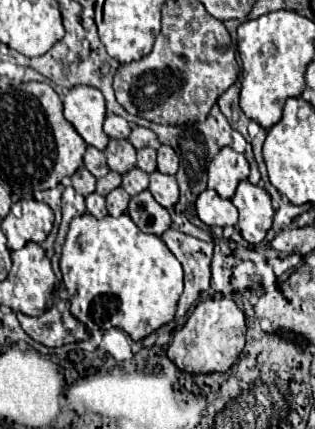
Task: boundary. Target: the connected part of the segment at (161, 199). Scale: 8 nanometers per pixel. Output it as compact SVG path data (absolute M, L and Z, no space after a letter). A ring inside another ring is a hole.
M159 171L151 173L151 183L149 183L149 191L155 197L155 201L159 205L163 205L165 209L173 207L179 201L179 187L173 175L165 175Z

